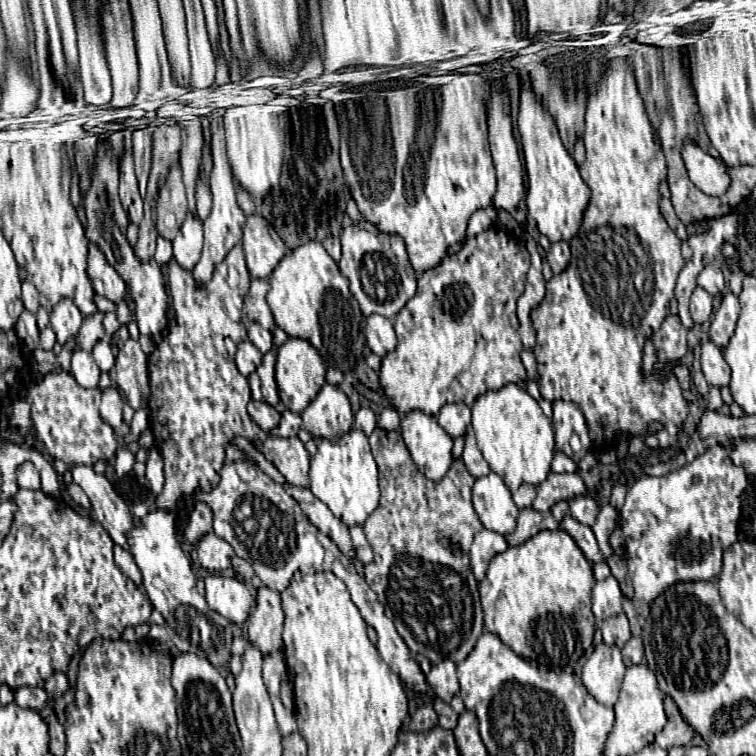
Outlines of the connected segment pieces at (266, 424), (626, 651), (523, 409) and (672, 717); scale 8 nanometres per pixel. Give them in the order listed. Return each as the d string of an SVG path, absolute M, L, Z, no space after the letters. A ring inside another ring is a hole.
M249 401L247 413L253 419L253 423L257 423L263 431L271 431L281 417L271 405L265 405L263 401Z
M631 637L625 643L625 647L621 649L621 653L623 653L623 661L627 667L643 663L643 641L641 641L641 637Z
M509 383L499 391L485 391L471 405L471 413L471 425L479 451L483 453L491 471L501 475L511 491L517 491L523 483L541 485L547 479L551 459L555 455L551 421L523 387Z
M665 697L665 713L667 713L667 725L661 733L657 733L655 743L663 749L669 749L675 745L687 745L693 739L695 731L685 723L685 719L681 717L671 697Z

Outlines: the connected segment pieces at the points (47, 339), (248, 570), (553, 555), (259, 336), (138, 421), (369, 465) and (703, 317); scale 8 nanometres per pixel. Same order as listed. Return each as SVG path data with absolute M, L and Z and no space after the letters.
M45 327L43 331L40 331L40 342L39 348L44 350L52 350L56 343L56 336L53 331L51 331L51 327Z
M233 557L233 571L235 571L241 579L245 579L245 581L251 581L251 577L255 575L255 573L253 573L253 567L251 567L245 559L239 559L239 557Z
M561 529L539 531L523 545L509 547L507 551L495 555L493 561L489 563L487 575L479 585L485 629L501 637L505 645L509 645L519 657L525 659L535 657L535 651L527 641L527 635L531 635L535 649L539 653L537 663L549 665L553 669L565 669L567 665L573 665L593 643L593 631L595 631L595 617L591 613L593 585L595 585L593 563L585 559L581 549L577 549L573 537L569 537L569 533Z
M251 323L247 329L247 339L261 351L267 353L273 345L271 345L271 331L265 331L263 327L259 327L257 323Z
M143 407L135 411L130 425L130 432L124 437L125 444L128 445L131 442L136 442L139 433L149 427L147 423L149 423L149 408Z
M359 429L349 431L337 443L329 443L327 439L319 441L317 453L311 457L309 471L311 493L323 501L331 513L341 519L343 525L363 525L365 519L377 509L379 503L379 485L377 485L377 465L373 461L367 435Z
M697 287L693 291L693 295L691 295L691 317L693 317L695 323L709 321L709 317L711 317L711 303L713 303L713 297L705 289Z

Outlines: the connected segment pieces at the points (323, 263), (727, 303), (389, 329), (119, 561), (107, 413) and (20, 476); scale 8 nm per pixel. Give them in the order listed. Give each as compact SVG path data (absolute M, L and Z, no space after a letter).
M309 241L289 251L271 273L269 283L271 291L267 301L277 327L289 337L309 341L319 351L325 367L335 367L341 373L353 371L365 345L361 337L363 313L349 293L349 281L345 281L323 245Z
M725 291L721 307L715 311L711 329L709 329L709 337L717 347L721 347L721 349L727 347L727 343L735 331L737 315L739 315L739 301L731 291Z
M369 315L367 325L365 325L365 337L367 337L367 347L377 353L385 355L395 349L397 345L397 335L393 329L393 321L381 315Z
M115 545L113 553L115 553L115 565L117 565L129 579L133 579L135 585L141 585L141 571L137 569L137 565L135 565L133 557L129 555L129 551L125 551L125 549L121 549L119 545Z
M105 389L105 391L103 391L103 401L101 401L99 413L101 413L101 419L103 419L109 427L113 427L115 431L119 431L121 425L123 425L121 411L123 411L121 395L119 395L115 389Z
M25 461L17 467L17 473L15 473L15 481L21 489L39 489L41 483L39 483L39 471L35 469L35 465L31 461Z

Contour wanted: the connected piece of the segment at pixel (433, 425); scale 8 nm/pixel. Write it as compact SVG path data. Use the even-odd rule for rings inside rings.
M411 411L401 417L401 437L419 473L431 481L445 477L453 463L453 439L437 425L435 417Z

